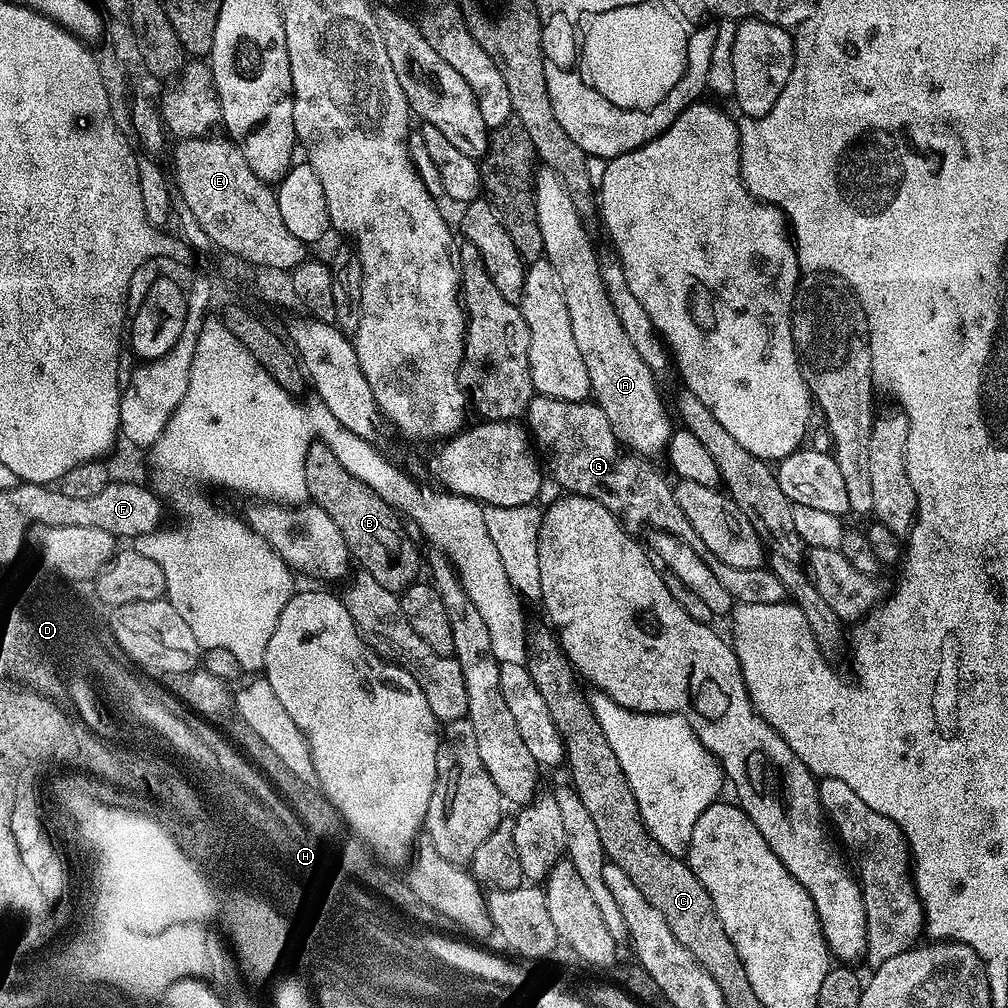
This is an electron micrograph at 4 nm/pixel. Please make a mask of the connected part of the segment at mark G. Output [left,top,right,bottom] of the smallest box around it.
[526,395,785,604]

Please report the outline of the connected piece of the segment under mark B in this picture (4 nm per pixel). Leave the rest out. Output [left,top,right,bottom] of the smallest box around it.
[306,442,422,594]

